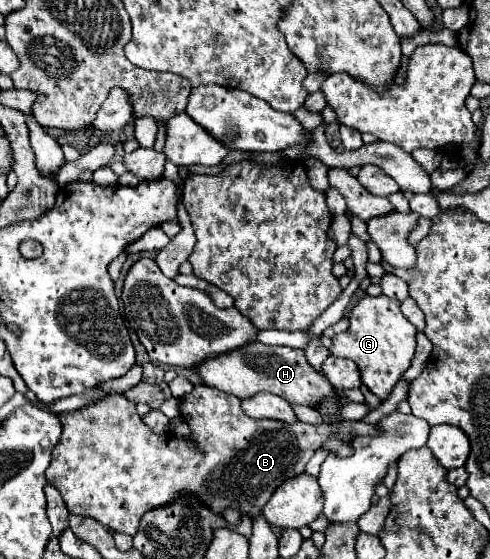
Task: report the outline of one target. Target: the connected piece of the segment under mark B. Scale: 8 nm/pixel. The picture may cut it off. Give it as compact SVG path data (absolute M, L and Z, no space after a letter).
M196 387L194 391L190 391L188 395L184 395L184 397L180 399L180 417L188 423L188 427L190 427L190 431L192 431L192 441L196 443L198 449L194 449L194 447L190 445L190 441L178 439L178 437L174 437L174 435L170 435L170 433L168 433L168 435L156 435L156 433L152 433L150 427L146 427L146 425L142 423L142 419L138 417L136 405L130 403L124 395L112 395L108 401L104 401L104 403L100 403L100 405L94 405L94 407L90 407L90 409L76 409L76 411L70 411L70 413L62 413L62 415L60 415L60 421L62 421L62 437L60 437L60 441L56 443L54 451L52 451L52 463L50 463L50 467L46 469L46 479L48 479L48 483L52 483L52 485L62 493L62 499L64 499L68 511L74 513L74 515L94 517L96 521L100 521L100 523L112 527L114 531L134 535L136 529L138 529L140 517L142 517L150 507L160 507L162 503L170 503L170 499L176 499L180 491L188 491L188 493L198 495L202 503L208 503L214 513L222 513L226 507L232 507L232 509L236 509L236 511L244 511L244 513L248 513L250 517L254 517L254 515L260 513L260 509L266 505L266 501L272 497L272 493L276 491L278 485L282 485L286 479L290 479L290 477L294 477L294 475L298 475L298 473L302 473L302 471L306 469L308 459L314 455L314 451L316 451L326 439L338 435L338 439L350 441L350 439L354 439L356 435L366 435L366 433L376 431L374 425L366 425L366 423L362 423L362 421L342 421L342 423L338 423L338 425L328 425L328 423L326 423L326 425L308 425L308 423L302 423L302 421L300 421L300 423L294 423L294 425L290 425L290 423L286 425L286 423L282 423L282 421L272 421L272 419L252 419L252 417L248 417L248 415L242 411L242 407L240 407L242 401L240 401L236 395L226 395L226 393L220 393L220 391L216 391L216 393L212 393L212 391L206 393L206 391L202 391L202 389L208 389L208 387Z

